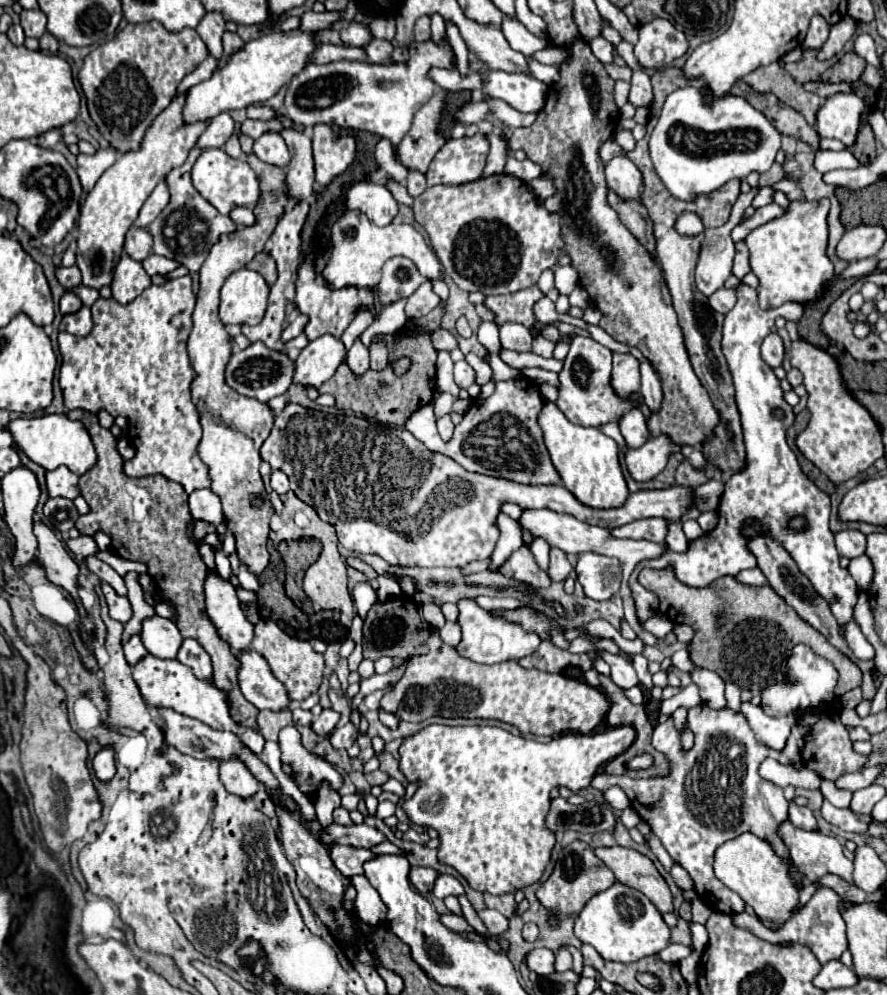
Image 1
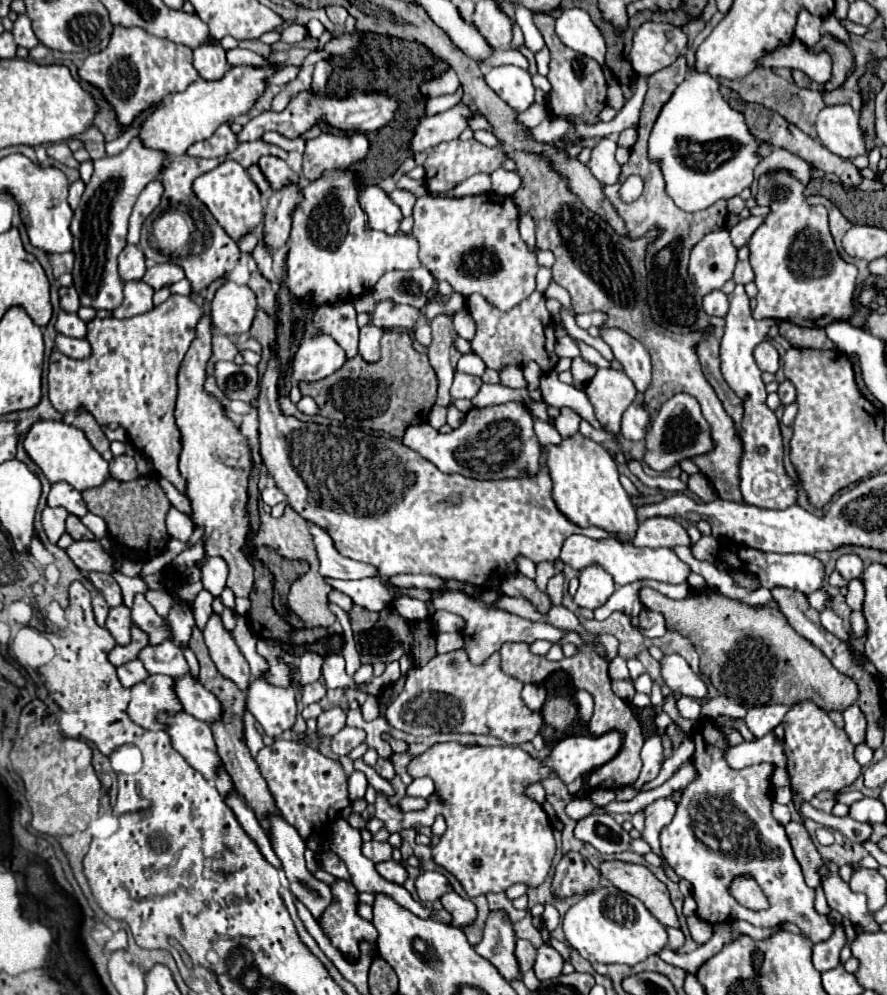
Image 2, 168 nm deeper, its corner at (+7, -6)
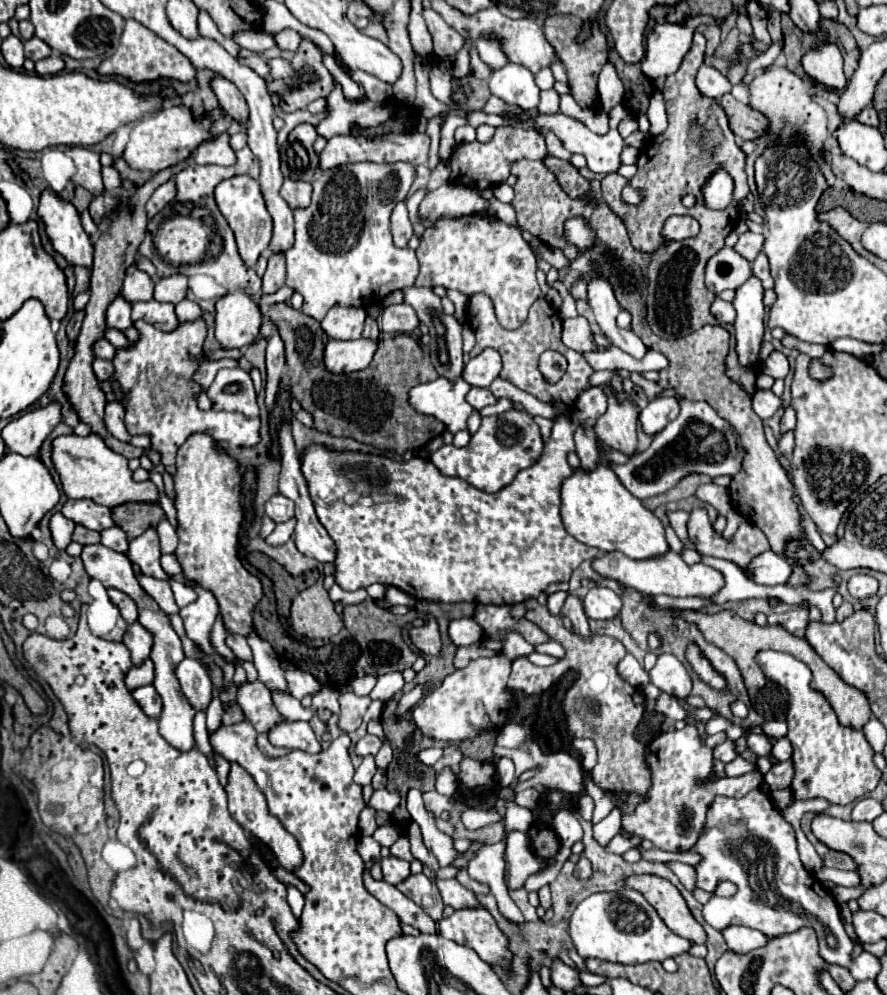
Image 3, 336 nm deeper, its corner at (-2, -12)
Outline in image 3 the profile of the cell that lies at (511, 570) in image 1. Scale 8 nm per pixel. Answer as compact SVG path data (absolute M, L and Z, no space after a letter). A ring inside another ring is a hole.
M527 600L525 604L525 618L533 620L533 624L541 624L545 632L551 632L551 638L559 642L567 654L547 668L531 664L525 656L517 658L513 662L513 672L507 684L509 690L535 696L545 692L551 682L555 682L569 668L579 670L579 678L565 692L561 708L565 714L565 724L569 724L569 734L575 738L591 738L597 744L599 764L593 770L593 782L607 790L629 790L639 794L647 792L651 786L651 774L645 764L645 746L635 740L635 728L645 712L645 694L617 674L617 664L627 654L627 650L619 640L609 636L593 636L591 642L587 642L567 630L561 622L561 616L551 616L547 606L541 606L537 600Z

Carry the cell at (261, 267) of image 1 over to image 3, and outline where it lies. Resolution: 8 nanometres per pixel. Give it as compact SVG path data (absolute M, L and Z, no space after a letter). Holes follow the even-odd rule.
M287 304L271 306L269 316L275 320L279 336L285 342L291 396L313 416L315 430L331 436L355 438L357 442L395 454L405 454L409 450L419 452L431 438L445 432L443 422L413 412L407 402L407 392L411 386L439 378L429 354L425 354L417 340L413 340L409 334L379 340L379 350L367 370L353 374L333 374L323 364L323 328L317 320L297 312Z

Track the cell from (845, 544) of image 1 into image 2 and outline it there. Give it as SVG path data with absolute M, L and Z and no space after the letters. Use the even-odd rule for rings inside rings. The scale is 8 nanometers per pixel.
M844 554L844 556L840 556L838 562L836 562L836 570L838 570L846 580L862 578L864 564L862 564L860 556L856 556L856 554Z

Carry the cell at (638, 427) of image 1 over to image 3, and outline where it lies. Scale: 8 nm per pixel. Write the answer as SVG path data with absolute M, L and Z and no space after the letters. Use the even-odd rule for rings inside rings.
M661 396L655 398L647 404L647 408L643 408L639 420L643 424L643 430L647 434L657 434L661 432L671 420L677 418L679 412L679 400L673 396Z

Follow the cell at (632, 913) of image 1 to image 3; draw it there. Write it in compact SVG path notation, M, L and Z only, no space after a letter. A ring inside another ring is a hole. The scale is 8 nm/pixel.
M623 888L619 892L599 892L599 894L587 896L583 902L577 904L577 908L571 914L569 934L581 958L601 958L601 960L619 962L619 964L643 964L649 960L663 962L665 958L685 954L691 948L691 942L673 934L665 926L665 922L659 918L657 910L643 898L641 892L633 888Z

